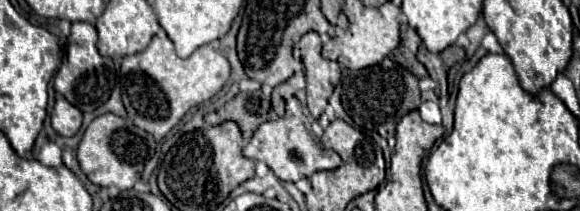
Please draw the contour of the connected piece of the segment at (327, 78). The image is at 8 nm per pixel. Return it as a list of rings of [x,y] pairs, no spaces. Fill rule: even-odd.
[[[307,32],[299,42],[299,50],[301,50],[301,60],[305,64],[305,76],[307,76],[307,108],[313,118],[319,118],[327,106],[329,96],[340,83],[341,69],[338,62],[325,60],[321,56],[321,38],[317,32]]]

